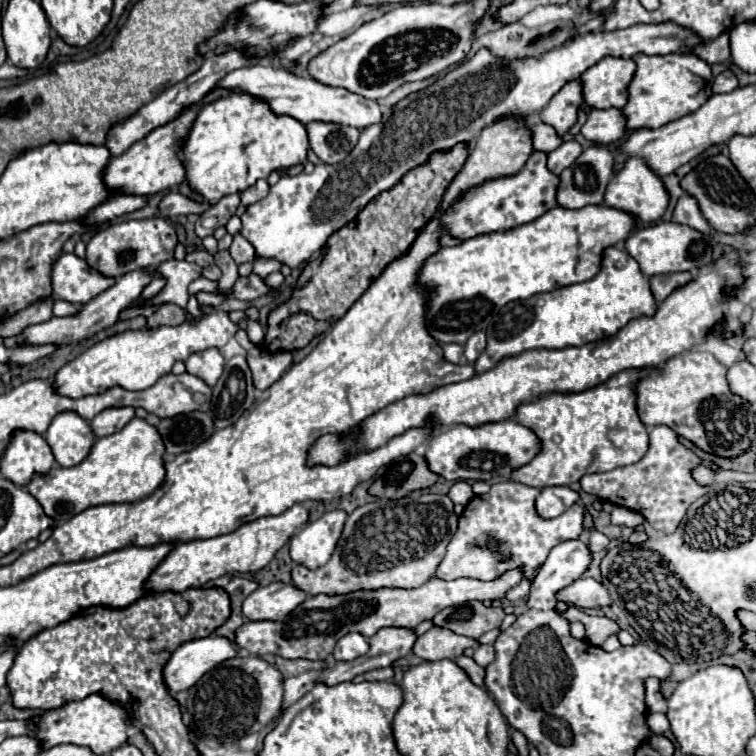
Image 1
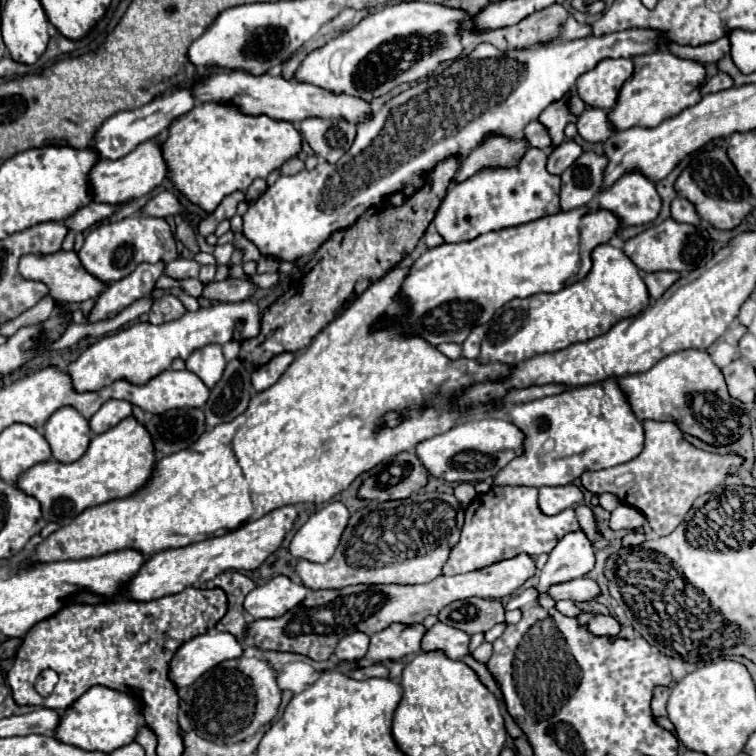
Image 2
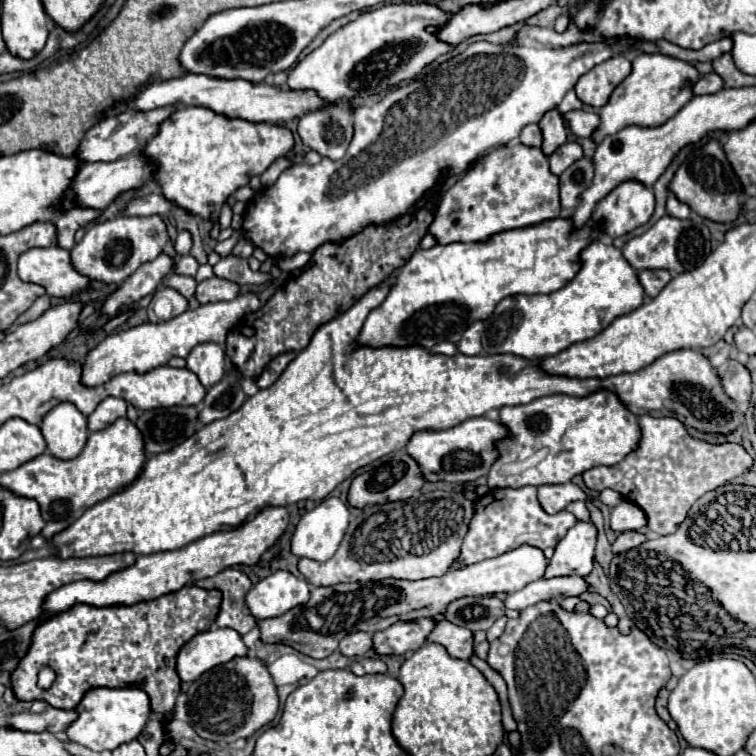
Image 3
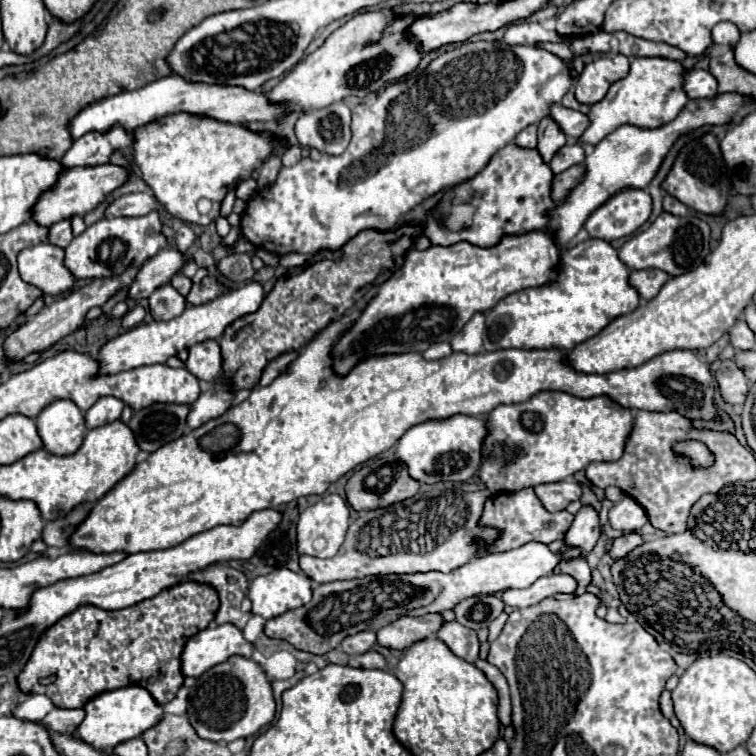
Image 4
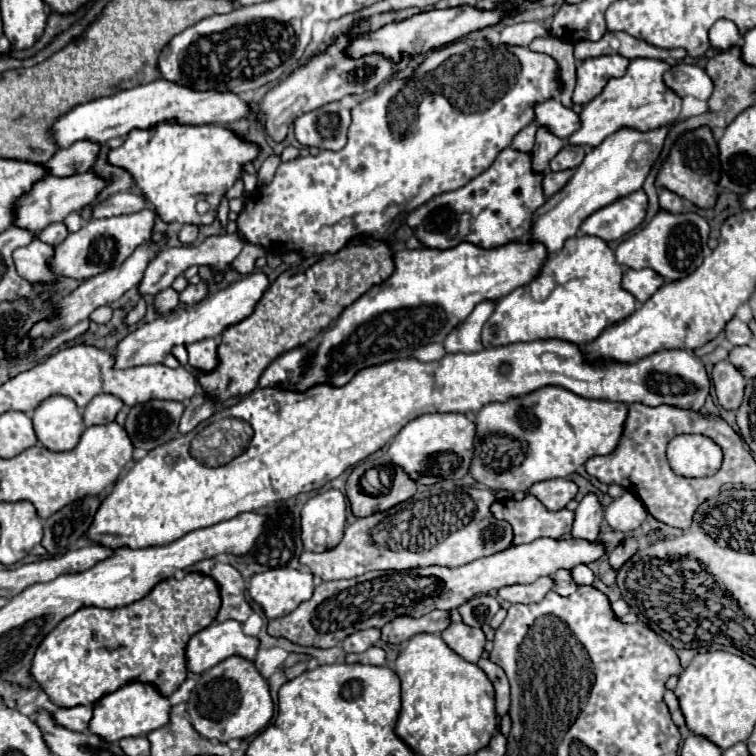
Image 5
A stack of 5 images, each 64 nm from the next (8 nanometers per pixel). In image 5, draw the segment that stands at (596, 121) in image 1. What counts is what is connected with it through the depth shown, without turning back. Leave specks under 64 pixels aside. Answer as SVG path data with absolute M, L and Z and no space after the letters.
M556 98L544 100L534 106L534 122L562 140L566 140L580 126L578 114L570 108L564 108L562 102Z

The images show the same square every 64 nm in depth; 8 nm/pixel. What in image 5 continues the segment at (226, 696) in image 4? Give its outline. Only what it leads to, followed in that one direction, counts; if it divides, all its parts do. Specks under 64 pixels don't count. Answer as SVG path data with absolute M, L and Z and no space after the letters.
M230 656L206 670L196 682L188 698L188 714L192 726L210 740L228 742L232 738L248 738L258 734L270 722L274 704L266 680L254 668L254 664L240 656Z

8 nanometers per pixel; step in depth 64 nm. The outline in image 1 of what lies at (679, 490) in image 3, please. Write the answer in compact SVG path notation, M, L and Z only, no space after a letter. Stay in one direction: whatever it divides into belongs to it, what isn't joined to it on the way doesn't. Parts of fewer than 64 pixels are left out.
M662 424L658 428L652 428L648 436L650 436L648 452L636 464L614 468L610 472L600 472L600 476L586 474L582 476L580 484L582 490L586 490L588 494L640 512L654 530L670 534L678 528L678 524L686 516L688 506L700 496L704 496L710 490L710 486L700 486L692 478L692 470L700 466L702 460L684 444L680 444L678 434L672 428L666 428Z

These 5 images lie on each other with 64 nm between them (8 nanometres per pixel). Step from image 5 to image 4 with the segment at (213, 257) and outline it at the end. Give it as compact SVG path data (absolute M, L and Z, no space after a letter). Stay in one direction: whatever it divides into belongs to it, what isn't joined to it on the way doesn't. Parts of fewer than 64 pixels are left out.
M164 248L158 254L154 254L146 264L142 264L136 280L130 286L130 296L134 300L144 300L148 298L156 288L170 284L172 276L182 270L190 254L184 254L174 248Z

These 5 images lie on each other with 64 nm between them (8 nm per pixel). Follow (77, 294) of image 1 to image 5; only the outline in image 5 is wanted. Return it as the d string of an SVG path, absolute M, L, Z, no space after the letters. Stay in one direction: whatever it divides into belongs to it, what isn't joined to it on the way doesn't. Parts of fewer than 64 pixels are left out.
M34 238L30 244L14 250L14 266L18 274L28 282L52 282L56 276L48 270L50 256L52 246Z

